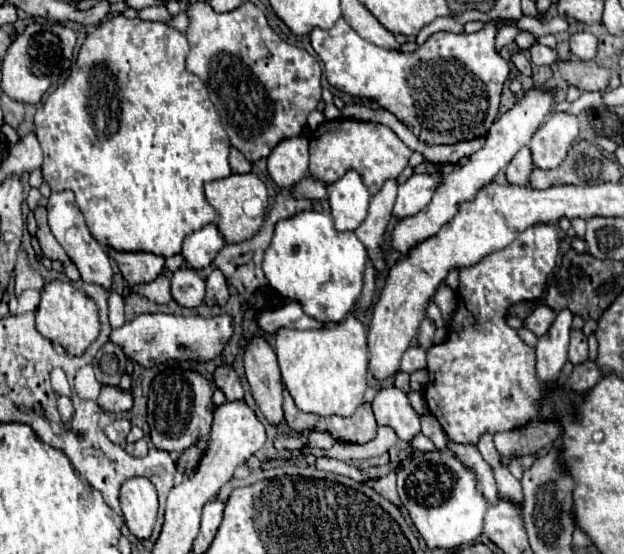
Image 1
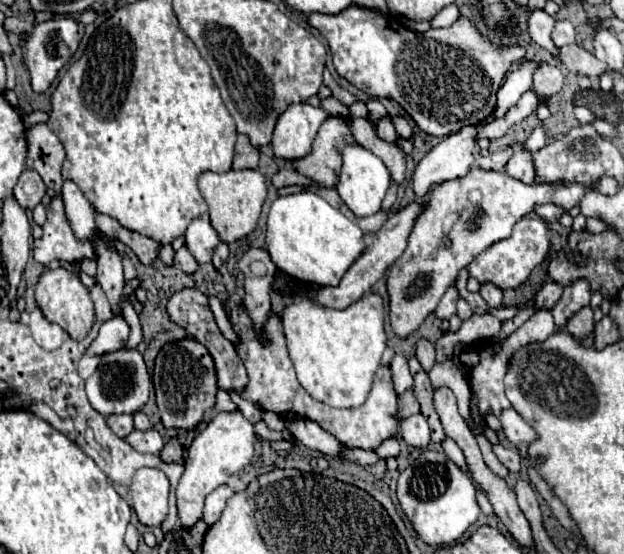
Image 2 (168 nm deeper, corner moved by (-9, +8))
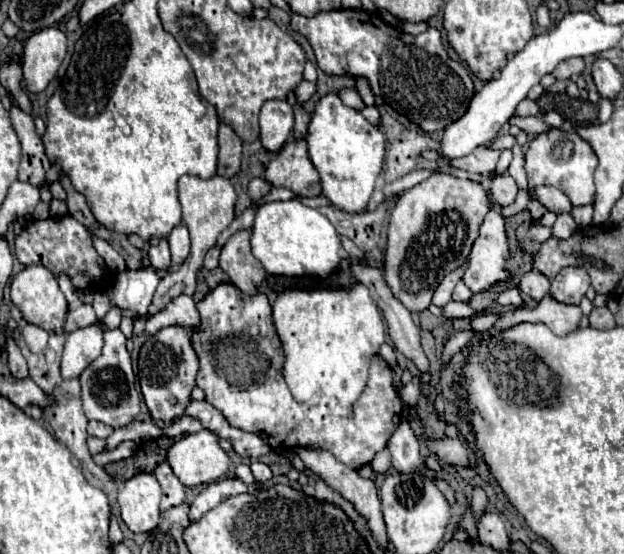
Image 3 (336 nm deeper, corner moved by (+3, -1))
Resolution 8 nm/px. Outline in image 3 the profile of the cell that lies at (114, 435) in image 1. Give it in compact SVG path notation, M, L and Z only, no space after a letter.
M90 420L90 422L88 422L88 434L90 434L90 436L108 438L112 432L114 432L114 428L108 426L108 424L102 424L102 422L96 422L96 420Z

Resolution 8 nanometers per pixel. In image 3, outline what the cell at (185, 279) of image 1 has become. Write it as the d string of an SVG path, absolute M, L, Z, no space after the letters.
M162 238L158 246L150 246L148 254L150 254L150 264L156 270L172 270L172 260L170 260L170 250L168 250L166 238Z

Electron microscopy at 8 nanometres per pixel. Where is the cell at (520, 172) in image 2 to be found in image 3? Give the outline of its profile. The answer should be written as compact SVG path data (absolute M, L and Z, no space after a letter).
M500 174L494 176L490 184L490 194L498 204L512 204L518 194L518 186L510 174Z

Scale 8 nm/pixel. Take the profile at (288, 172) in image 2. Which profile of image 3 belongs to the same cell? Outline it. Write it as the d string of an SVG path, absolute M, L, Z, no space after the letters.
M252 178L250 180L250 184L248 184L248 192L250 192L250 196L252 196L252 200L262 200L268 192L270 192L270 184L264 180L264 178Z

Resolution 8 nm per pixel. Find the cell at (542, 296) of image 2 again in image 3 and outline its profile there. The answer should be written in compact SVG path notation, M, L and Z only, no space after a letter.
M530 270L530 272L526 272L522 276L520 288L522 288L522 292L526 296L530 296L536 302L540 302L548 294L548 290L550 290L550 280L544 278L538 270Z

